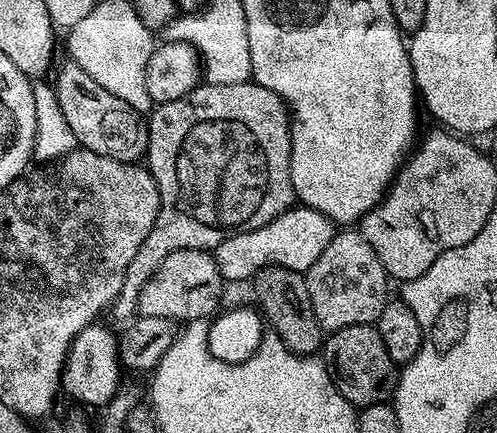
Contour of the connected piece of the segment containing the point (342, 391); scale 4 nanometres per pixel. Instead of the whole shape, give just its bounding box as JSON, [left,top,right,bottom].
[322,323,396,408]

